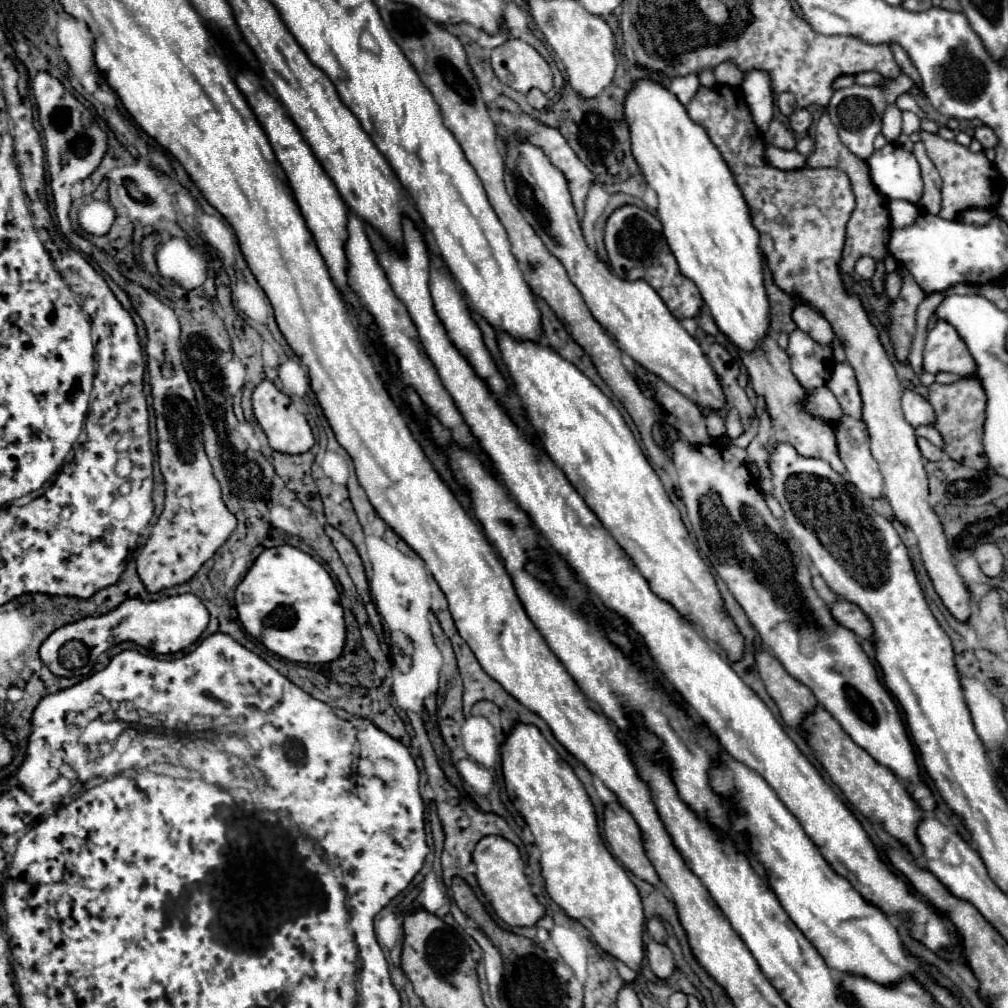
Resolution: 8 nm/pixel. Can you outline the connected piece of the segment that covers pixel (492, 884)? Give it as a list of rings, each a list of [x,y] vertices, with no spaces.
[[[485,836],[477,842],[473,850],[473,862],[477,866],[475,876],[479,886],[489,896],[495,914],[503,922],[507,922],[509,926],[535,926],[535,922],[543,918],[545,908],[537,902],[537,898],[531,892],[531,886],[523,872],[525,864],[513,842],[509,842],[503,836]]]

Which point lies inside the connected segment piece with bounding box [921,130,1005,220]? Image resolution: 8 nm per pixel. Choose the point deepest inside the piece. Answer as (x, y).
(968, 179)

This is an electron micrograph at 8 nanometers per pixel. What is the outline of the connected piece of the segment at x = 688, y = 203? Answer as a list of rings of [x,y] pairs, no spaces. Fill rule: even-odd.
[[[639,80],[633,90],[627,94],[625,98],[625,118],[627,118],[627,124],[631,128],[631,148],[633,148],[633,156],[647,180],[647,184],[657,192],[657,198],[659,198],[659,206],[657,206],[657,216],[663,224],[663,236],[673,252],[673,256],[677,258],[677,264],[679,264],[679,270],[695,282],[695,286],[699,288],[701,292],[701,298],[705,302],[705,306],[709,308],[717,328],[729,338],[729,342],[739,348],[741,352],[753,352],[753,348],[761,346],[767,338],[767,332],[769,332],[769,300],[767,300],[767,292],[765,292],[765,282],[763,282],[763,254],[761,254],[761,248],[759,248],[759,232],[755,230],[755,226],[751,224],[751,216],[749,216],[749,208],[743,200],[743,194],[739,190],[739,186],[735,184],[735,178],[731,176],[731,170],[727,168],[727,164],[723,164],[723,158],[719,156],[719,150],[711,144],[709,136],[703,132],[703,128],[699,128],[699,124],[695,124],[689,116],[687,116],[687,110],[685,106],[663,86],[651,82],[651,80]]]

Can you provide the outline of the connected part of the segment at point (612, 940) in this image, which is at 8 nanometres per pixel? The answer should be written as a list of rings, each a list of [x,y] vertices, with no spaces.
[[[517,724],[501,746],[501,754],[507,794],[517,804],[541,850],[539,864],[547,894],[567,916],[581,922],[593,934],[603,952],[641,974],[645,956],[641,896],[627,872],[605,848],[595,808],[583,784],[535,726]]]

